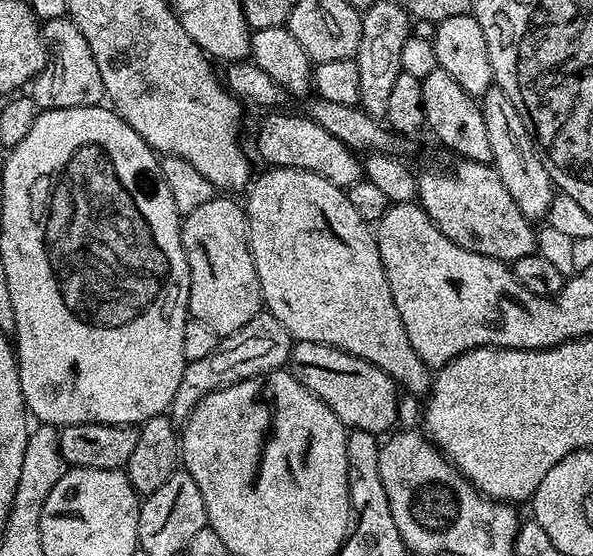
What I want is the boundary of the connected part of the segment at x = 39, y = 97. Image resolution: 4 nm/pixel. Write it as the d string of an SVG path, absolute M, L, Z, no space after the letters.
M64 16L44 23L41 29L43 41L48 48L49 63L29 84L29 96L34 100L36 107L44 111L100 105L107 98L105 83L101 81L97 60L93 60L93 48L89 48L89 40L81 36L81 28L77 28L70 16Z

